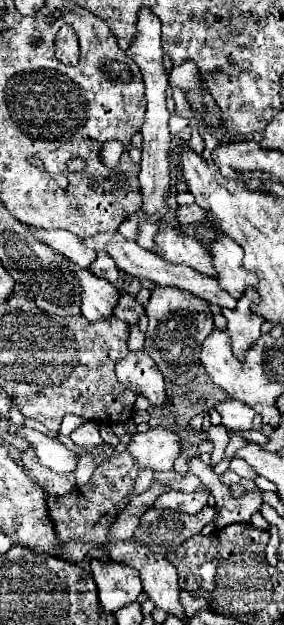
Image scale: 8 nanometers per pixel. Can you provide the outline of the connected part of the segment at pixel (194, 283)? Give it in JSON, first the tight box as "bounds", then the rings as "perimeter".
{"bounds":[82,232,236,308],"perimeter":[[[118,232],[114,234],[98,234],[94,238],[84,238],[82,240],[88,248],[92,250],[104,250],[112,256],[112,260],[116,262],[116,266],[120,270],[124,270],[126,274],[134,276],[134,278],[140,278],[140,280],[150,280],[154,284],[162,284],[162,286],[178,286],[180,290],[186,290],[202,300],[206,300],[208,304],[218,304],[218,306],[228,306],[228,308],[234,308],[236,306],[236,300],[218,286],[218,282],[210,276],[204,276],[196,270],[192,270],[190,266],[184,266],[184,264],[170,264],[166,260],[162,260],[160,256],[156,256],[154,252],[148,252],[144,248],[140,248],[134,240],[128,240],[128,238],[122,238]]]}

